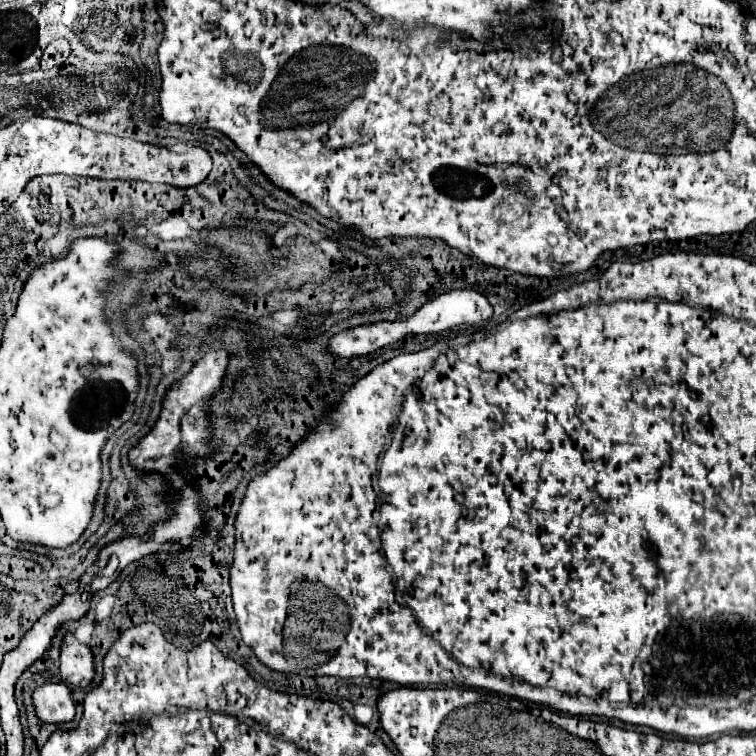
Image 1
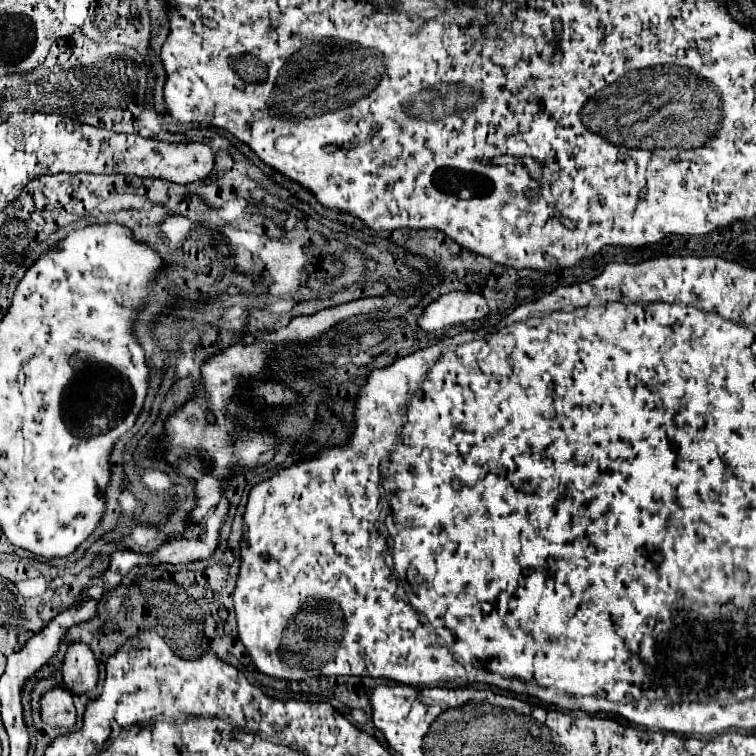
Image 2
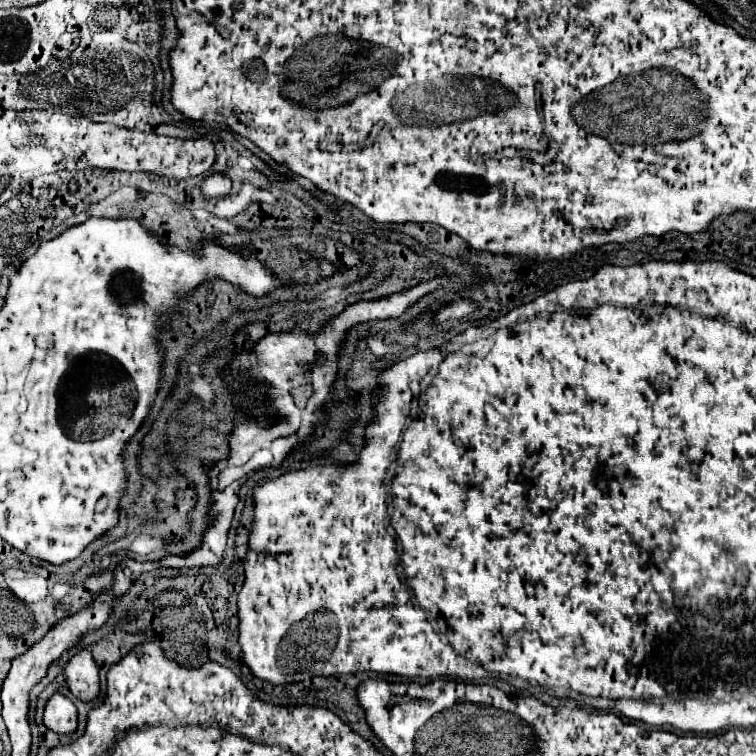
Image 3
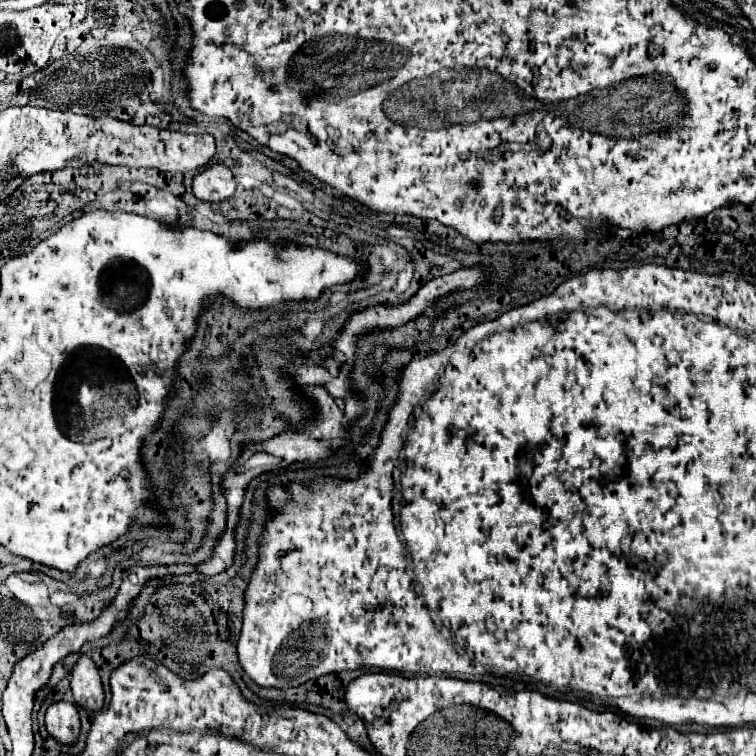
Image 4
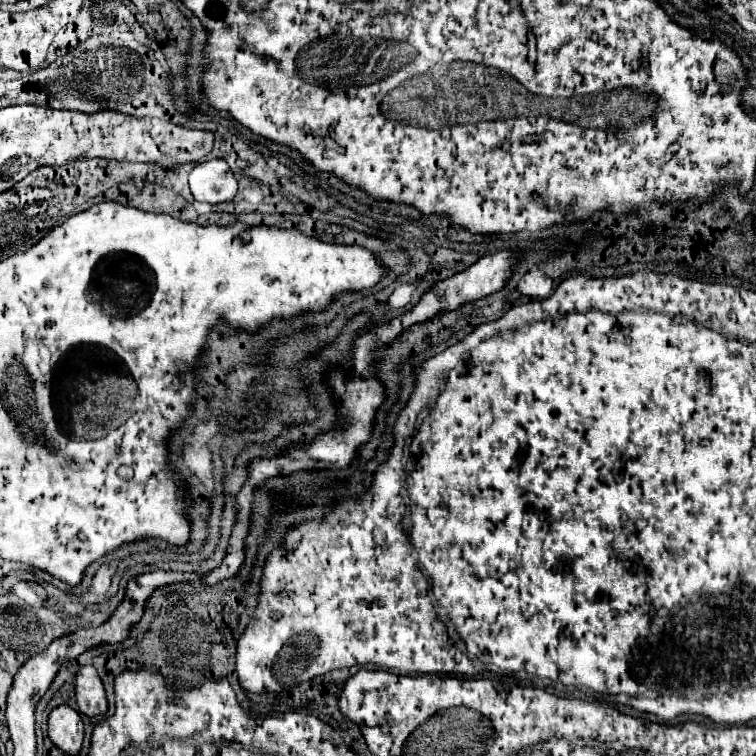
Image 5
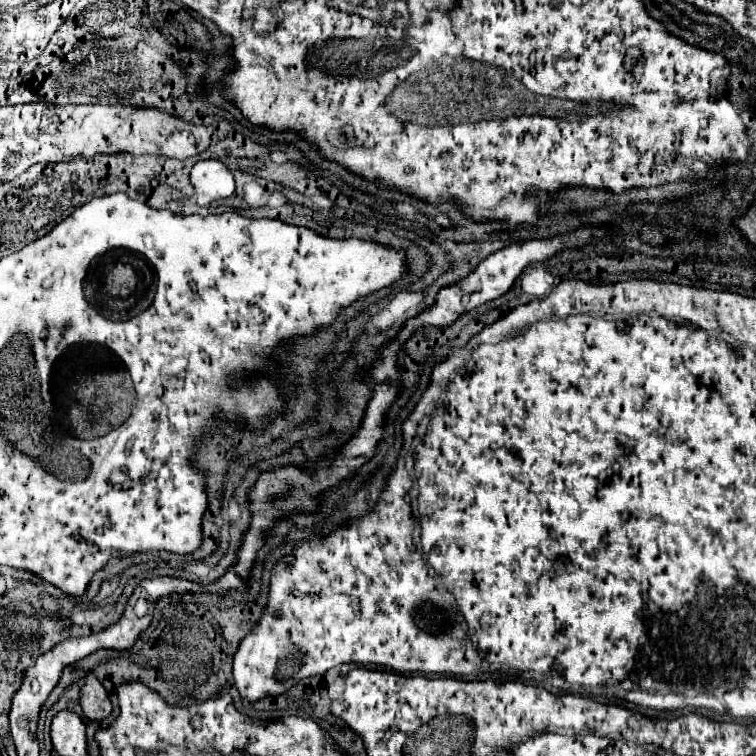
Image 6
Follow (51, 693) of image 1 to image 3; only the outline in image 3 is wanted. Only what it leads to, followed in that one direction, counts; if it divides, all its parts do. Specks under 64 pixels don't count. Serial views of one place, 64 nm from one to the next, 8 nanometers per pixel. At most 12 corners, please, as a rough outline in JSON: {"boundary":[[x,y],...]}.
{"boundary":[[54,694],[44,726],[56,734],[76,732],[74,702]]}

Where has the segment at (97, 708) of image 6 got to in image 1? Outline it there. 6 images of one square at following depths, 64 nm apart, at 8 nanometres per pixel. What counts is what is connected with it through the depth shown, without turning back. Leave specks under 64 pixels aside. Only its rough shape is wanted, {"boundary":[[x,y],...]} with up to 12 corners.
{"boundary":[[66,634],[60,648],[62,682],[88,688],[94,658]]}

